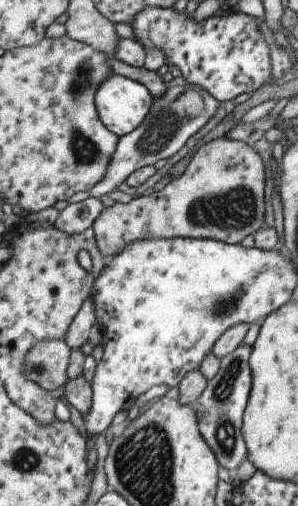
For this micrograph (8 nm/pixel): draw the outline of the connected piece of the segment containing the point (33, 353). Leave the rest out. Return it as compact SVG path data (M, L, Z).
M63 338L33 344L22 361L23 375L43 389L59 390L67 383L71 349Z

